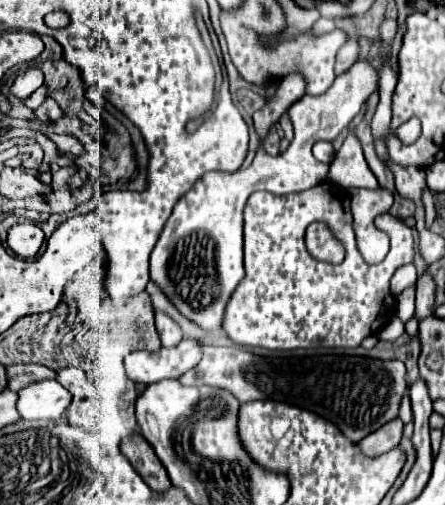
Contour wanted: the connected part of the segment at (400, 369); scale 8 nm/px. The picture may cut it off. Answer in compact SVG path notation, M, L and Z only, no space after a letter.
M202 347L202 361L180 379L182 385L212 385L228 389L240 403L270 399L308 409L334 423L344 437L358 443L398 417L404 397L404 363L348 355L276 357L266 359L238 347Z

